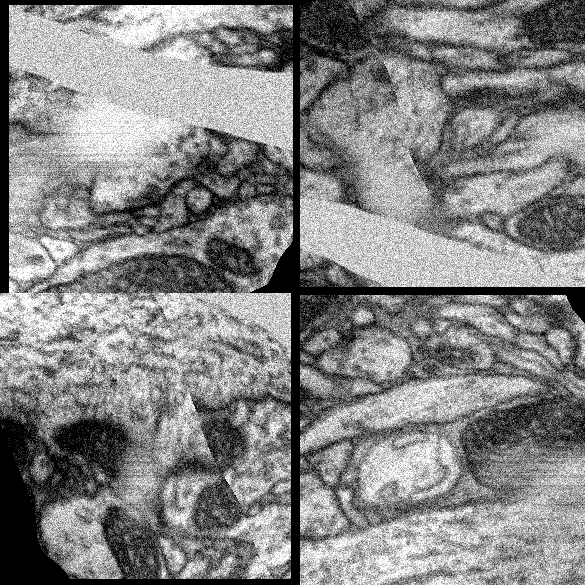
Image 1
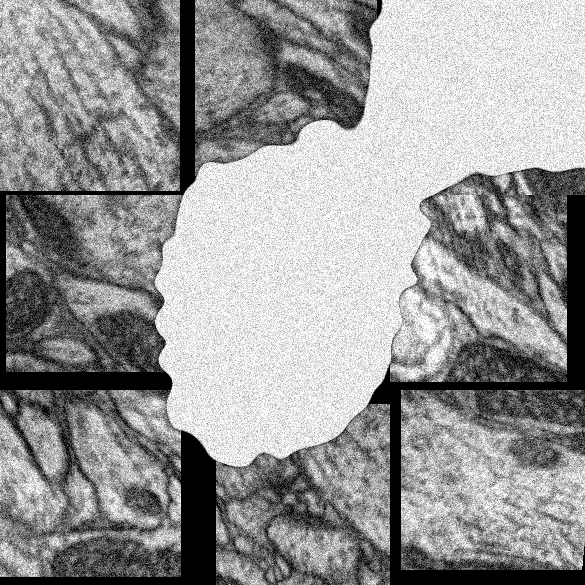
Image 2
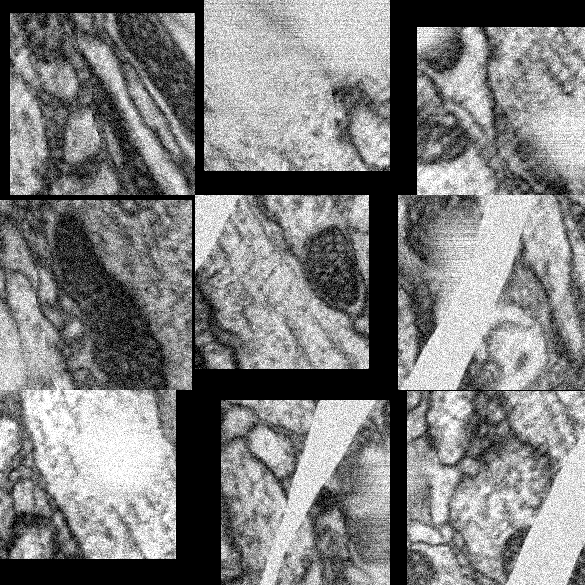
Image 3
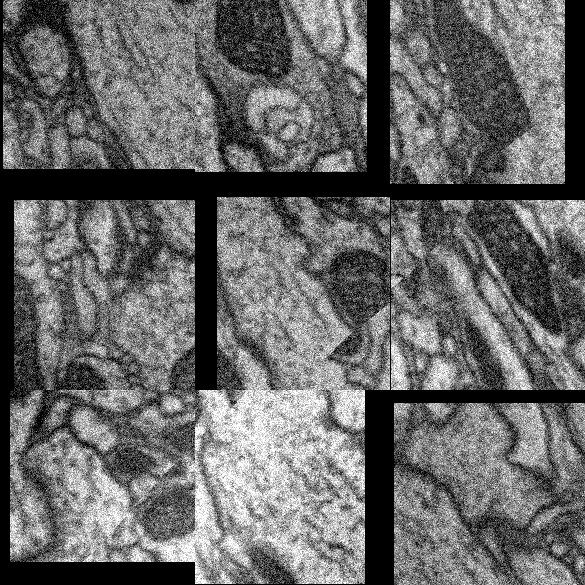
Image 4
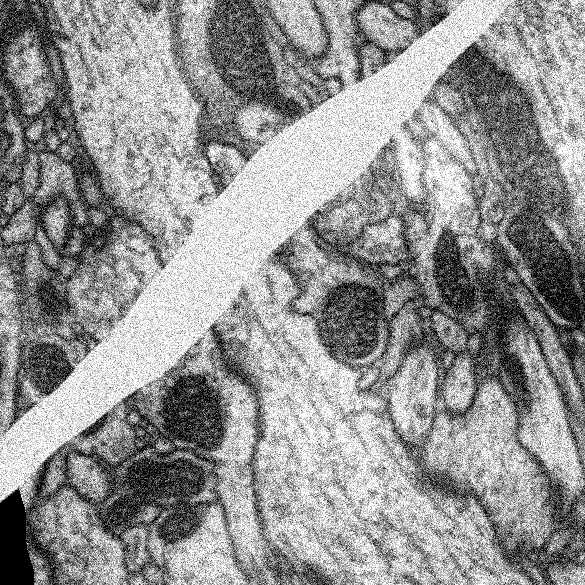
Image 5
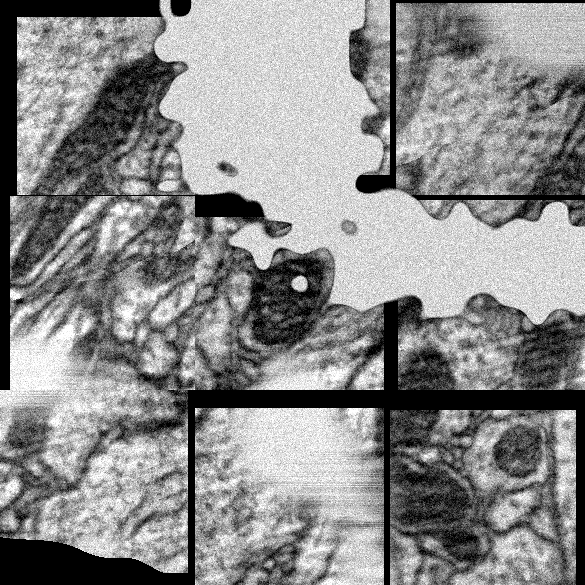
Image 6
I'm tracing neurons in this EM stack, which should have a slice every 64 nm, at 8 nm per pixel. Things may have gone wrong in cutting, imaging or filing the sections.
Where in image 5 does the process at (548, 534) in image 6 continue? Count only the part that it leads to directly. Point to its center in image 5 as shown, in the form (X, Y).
(56, 472)

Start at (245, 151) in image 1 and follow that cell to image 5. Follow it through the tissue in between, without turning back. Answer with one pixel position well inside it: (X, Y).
(30, 167)

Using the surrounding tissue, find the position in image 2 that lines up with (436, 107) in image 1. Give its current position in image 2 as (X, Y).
(270, 78)

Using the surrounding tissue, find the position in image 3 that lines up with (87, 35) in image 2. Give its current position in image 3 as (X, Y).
(324, 86)

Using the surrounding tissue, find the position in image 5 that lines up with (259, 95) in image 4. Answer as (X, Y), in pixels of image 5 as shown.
(243, 107)

